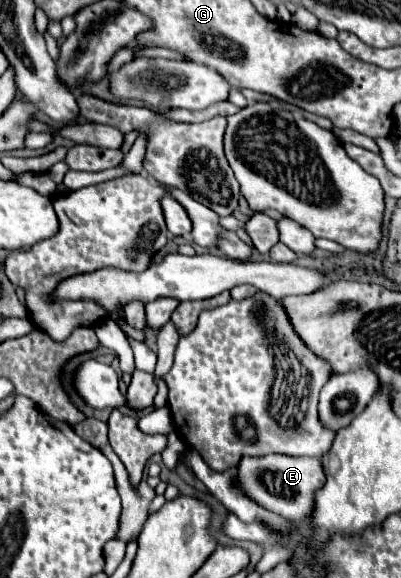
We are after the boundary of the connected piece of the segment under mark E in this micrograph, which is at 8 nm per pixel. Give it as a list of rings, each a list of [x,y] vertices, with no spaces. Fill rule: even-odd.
[[[267,454],[259,458],[245,456],[237,464],[235,486],[261,508],[271,510],[289,520],[303,520],[311,512],[313,492],[323,486],[323,470],[319,458],[285,454]]]

